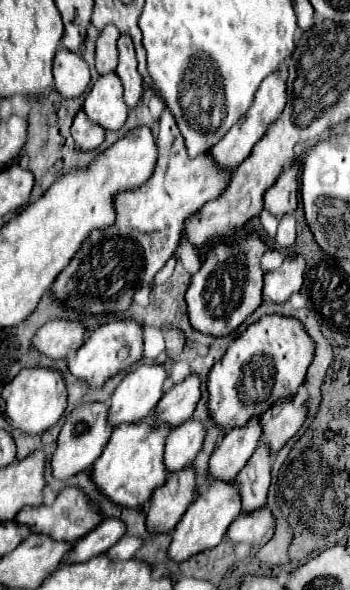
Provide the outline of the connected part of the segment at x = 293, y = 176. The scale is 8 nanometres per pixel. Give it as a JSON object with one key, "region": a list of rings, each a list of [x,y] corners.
{"region":[[[301,158],[293,162],[291,168],[287,168],[277,182],[265,192],[265,208],[273,212],[277,218],[295,212],[297,208],[297,190],[299,190],[299,168],[301,168]]]}

